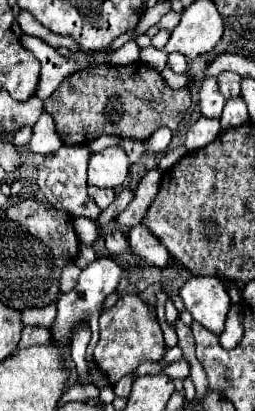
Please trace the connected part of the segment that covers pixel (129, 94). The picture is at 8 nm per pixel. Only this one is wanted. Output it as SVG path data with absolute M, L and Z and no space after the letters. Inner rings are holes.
M141 60L127 66L99 66L93 70L75 72L67 76L45 100L45 110L53 116L55 130L67 146L87 144L103 134L147 140L161 126L177 130L189 106L189 88L169 88L161 74ZM151 98L159 100L157 108L149 108Z

